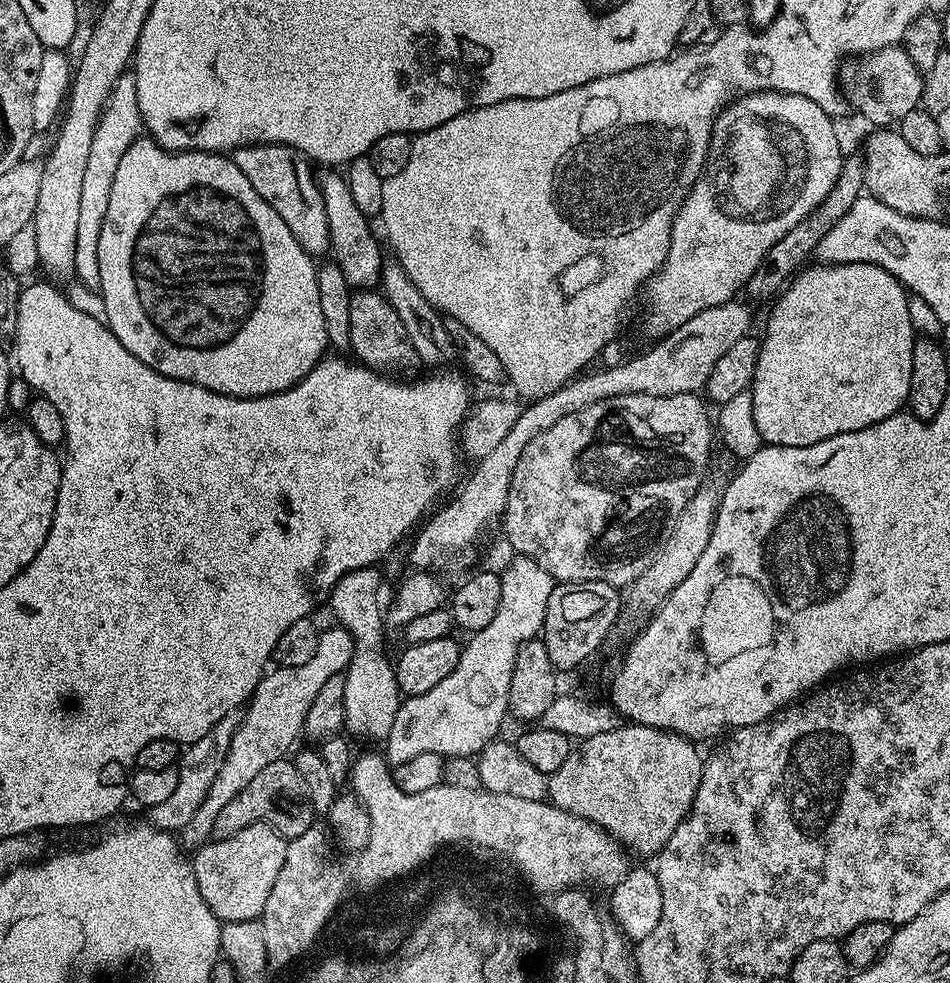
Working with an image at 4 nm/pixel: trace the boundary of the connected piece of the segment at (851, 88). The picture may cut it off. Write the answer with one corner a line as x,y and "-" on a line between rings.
904,47
879,48
843,65
842,92
850,108
872,126
896,126
910,110
921,107
924,78

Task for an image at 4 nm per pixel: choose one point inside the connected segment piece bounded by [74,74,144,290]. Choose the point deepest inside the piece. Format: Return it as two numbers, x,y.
121,123

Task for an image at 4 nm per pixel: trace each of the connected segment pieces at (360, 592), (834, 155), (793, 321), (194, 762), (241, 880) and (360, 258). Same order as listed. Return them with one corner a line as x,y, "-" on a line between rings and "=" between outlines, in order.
377,567
359,568
344,575
334,586
328,599
339,627
346,629
354,642
354,654
344,673
345,713
344,728
360,738
382,742
394,726
395,715
402,703
402,693
397,686
395,665
386,654
384,632
386,624
382,604
378,602
380,592
380,571
=
771,90
749,92
733,99
731,103
720,109
715,122
712,123
712,134
706,144
704,169
701,170
698,179
692,183
684,201
680,204
680,209
676,211
676,217
670,230
670,250
666,254
666,262
661,266
660,271
642,288
642,300
644,296
644,304
648,307
648,317
644,320
646,335
652,336
651,338
669,336
674,330
678,330
678,326
682,326
682,322
694,318
694,314
698,314
703,308
735,301
737,299
736,291
739,288
741,291
747,285
748,280
754,274
754,270
758,270
764,255
770,250
770,246
774,246
774,242
778,242
778,238
782,238
782,234
786,234
786,230
798,226
798,222
802,222
802,218
806,218
806,214
810,214
810,210
814,210
828,197
834,182
838,182
842,163
840,140
836,137
836,128
832,124
835,124
833,117
828,116
826,110
822,110
822,106
818,106
818,102
810,102
810,98
802,98
798,94
790,94
789,92
=
820,262
817,263
817,265
817,268
808,266
803,270
797,271
787,287
775,297
774,303
776,303
776,305
773,306
772,313
768,316
768,325
765,326
764,336
762,335
762,339
760,340
760,353
758,354
758,362
754,366
754,376
752,378
750,395
752,398
752,409
754,410
754,426
758,426
758,434
765,445
794,446
795,448
798,446
814,446
814,442
822,442
826,438
834,438
838,434
850,434
851,432
857,432
858,430
866,430
866,426
874,426
886,418
897,415
897,413
905,407
908,399
908,391
910,390
910,362
912,361
912,355
914,354
914,342
918,339
918,336
911,326
909,311
907,310
909,293
906,291
904,285
893,278
886,270
882,270
882,266
863,264
862,262
854,262
853,264
826,264
=
239,711
226,714
226,718
222,718
222,722
214,726
214,730
210,730
181,751
176,768
178,786
174,786
174,794
170,794
166,802
158,802
158,806
147,809
146,820
151,827
176,834
186,826
186,822
190,822
190,818
194,816
194,810
202,806
202,798
206,798
210,790
210,782
214,782
214,778
218,778
218,770
222,770
222,762
230,750
230,742
238,730
240,718
=
251,824
230,838
212,840
195,849
193,856
196,857
190,860
192,873
206,906
210,906
217,920
246,922
261,919
270,890
286,860
287,844
288,841
270,826
=
336,170
319,173
320,193
326,206
326,226
330,234
330,256
346,274
346,282
353,290
372,290
380,283
380,272
384,269
386,257
380,253
380,244
372,233
370,217
362,214
350,194
350,186
343,175

